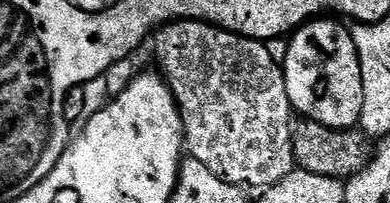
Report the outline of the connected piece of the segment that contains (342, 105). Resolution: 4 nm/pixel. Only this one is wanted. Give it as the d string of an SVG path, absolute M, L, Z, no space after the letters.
M332 16L313 18L299 26L287 39L288 51L282 55L286 92L297 115L306 116L307 121L317 122L335 130L353 129L360 121L362 112L362 68L351 29L343 21Z

